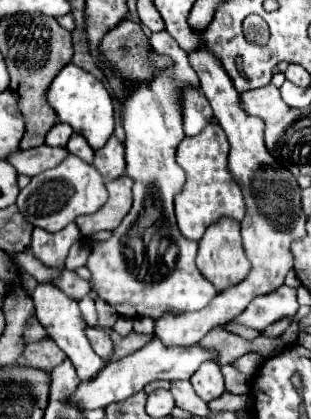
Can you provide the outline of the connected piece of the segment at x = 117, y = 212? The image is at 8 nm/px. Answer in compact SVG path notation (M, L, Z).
M120 176L116 180L106 182L108 188L108 200L106 204L84 218L76 218L76 226L80 228L82 238L92 238L92 234L100 230L114 230L122 218L130 212L132 206L132 178Z

